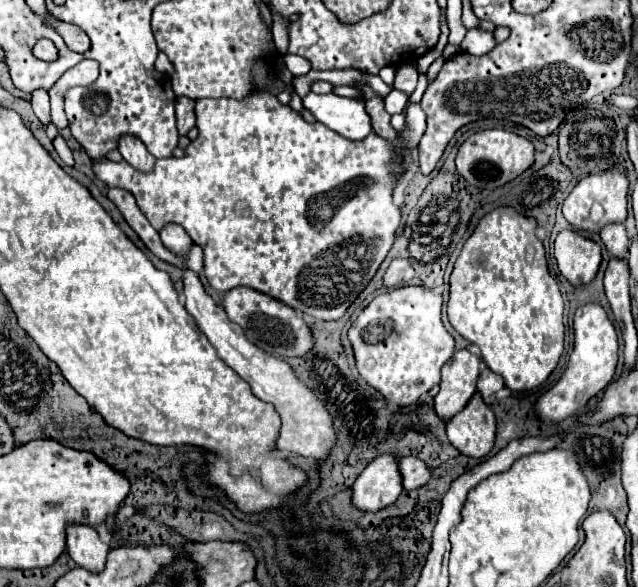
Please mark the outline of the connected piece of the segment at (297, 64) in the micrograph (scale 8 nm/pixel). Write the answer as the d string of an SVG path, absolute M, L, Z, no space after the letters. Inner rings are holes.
M293 54L285 56L285 64L287 64L287 68L291 70L293 76L301 76L301 74L307 74L311 70L311 64L305 58L293 56Z

